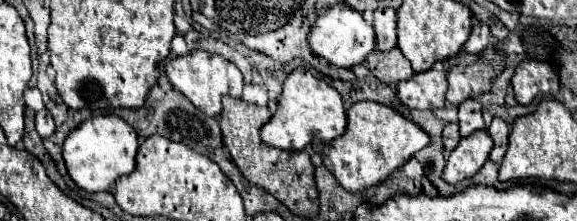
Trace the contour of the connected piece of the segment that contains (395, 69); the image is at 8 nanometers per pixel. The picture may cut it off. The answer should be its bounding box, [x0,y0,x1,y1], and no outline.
[367,48,413,86]

